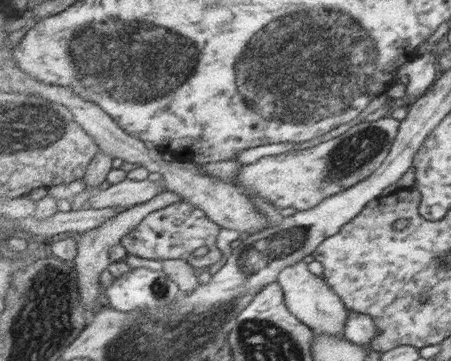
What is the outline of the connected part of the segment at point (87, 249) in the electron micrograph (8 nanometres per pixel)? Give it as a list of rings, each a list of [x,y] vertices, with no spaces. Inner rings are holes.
[[[163,191],[163,193],[156,195],[151,201],[142,203],[119,212],[115,218],[107,220],[102,226],[90,229],[87,233],[79,236],[77,240],[77,255],[73,259],[78,271],[78,282],[80,285],[80,292],[82,295],[83,303],[86,305],[87,315],[91,315],[91,311],[95,309],[95,299],[103,294],[99,279],[101,273],[105,269],[109,269],[112,263],[109,260],[109,249],[122,243],[122,239],[129,235],[150,213],[159,211],[165,207],[169,207],[175,203],[182,202],[183,199],[173,193],[173,191]]]

